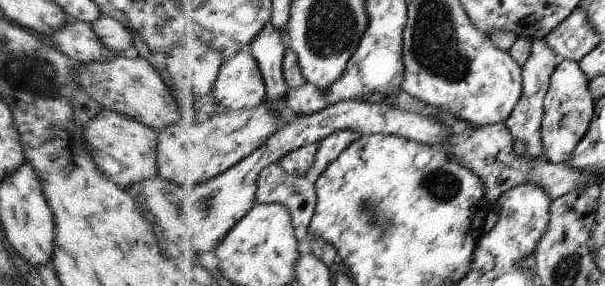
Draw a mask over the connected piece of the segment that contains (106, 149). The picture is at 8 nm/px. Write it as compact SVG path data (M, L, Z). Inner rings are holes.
M104 109L83 131L87 149L99 155L91 155L97 167L103 171L105 177L115 181L117 185L133 185L141 181L150 180L158 175L157 152L158 133L148 125L129 116Z

